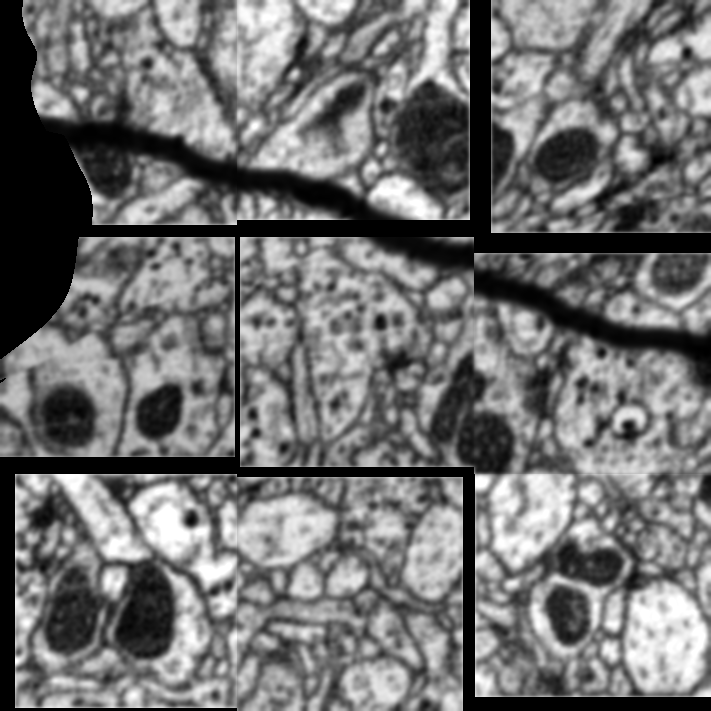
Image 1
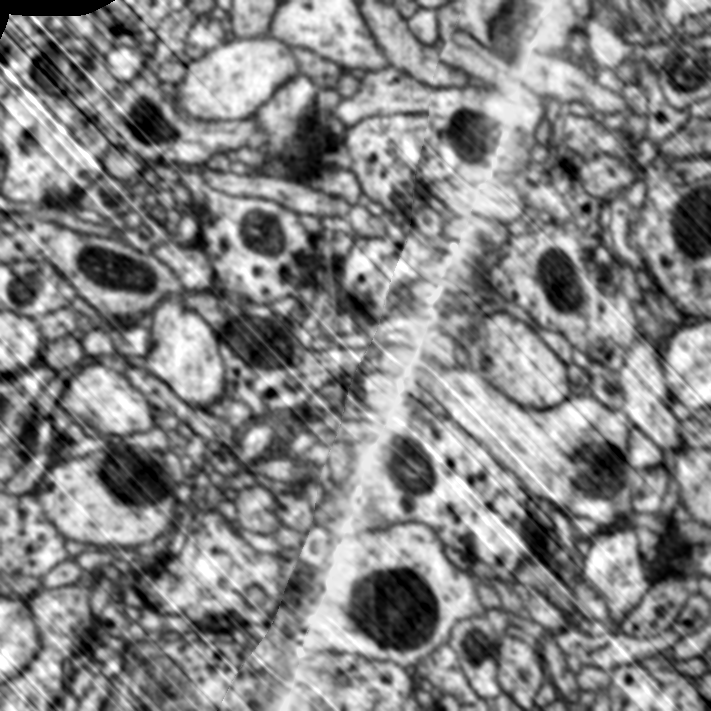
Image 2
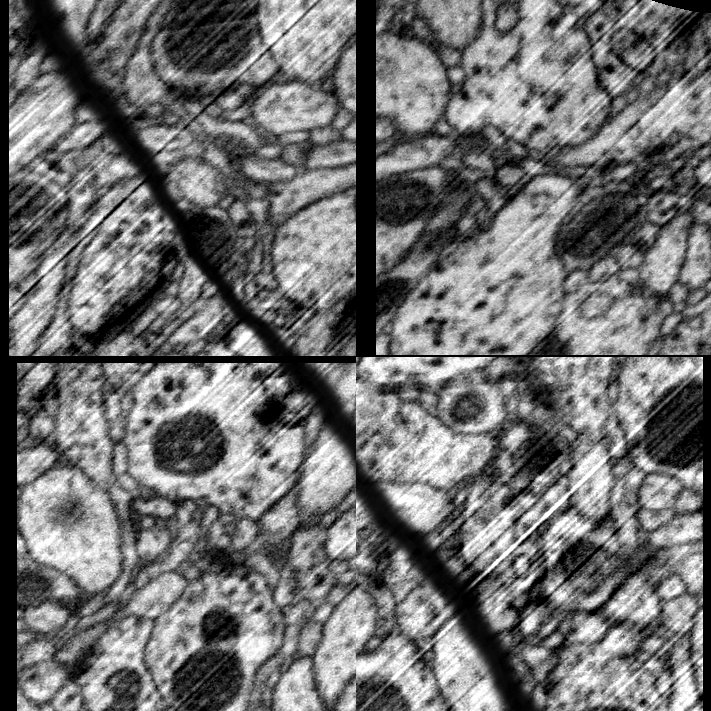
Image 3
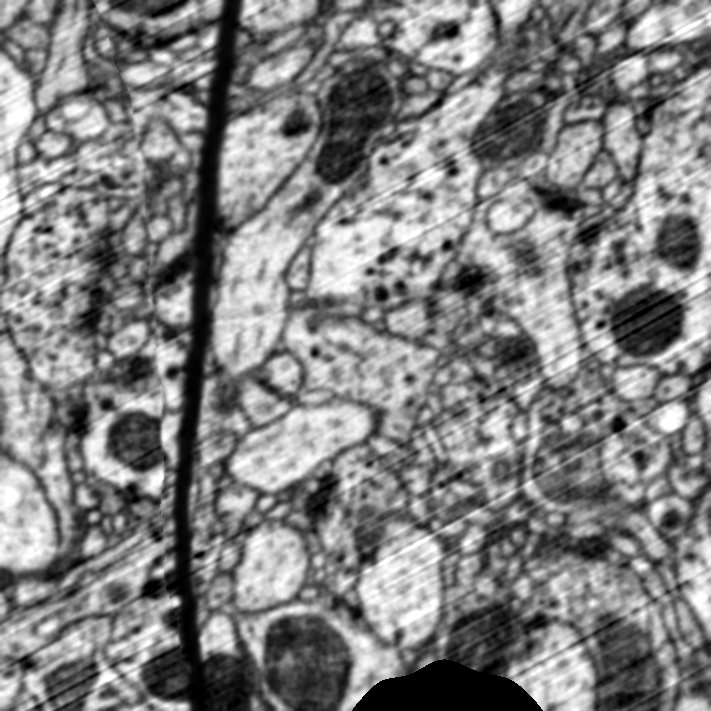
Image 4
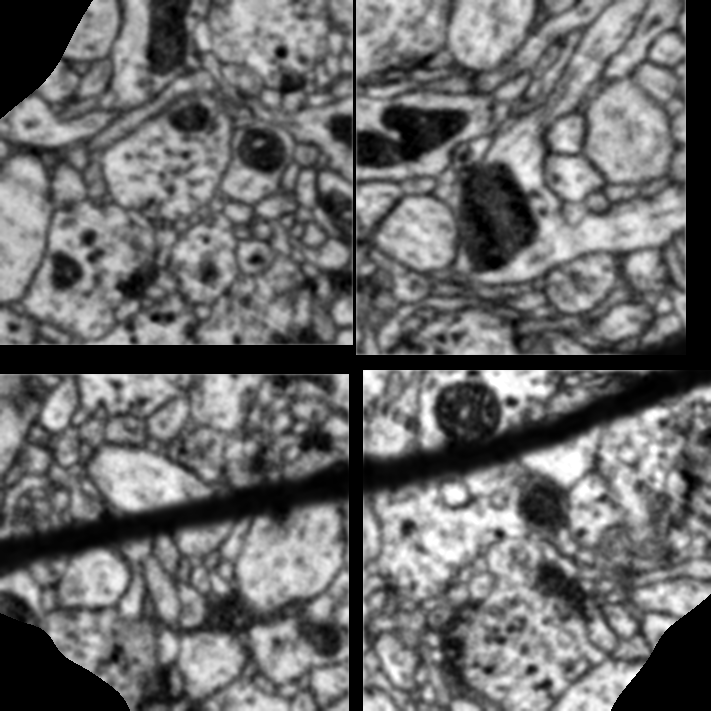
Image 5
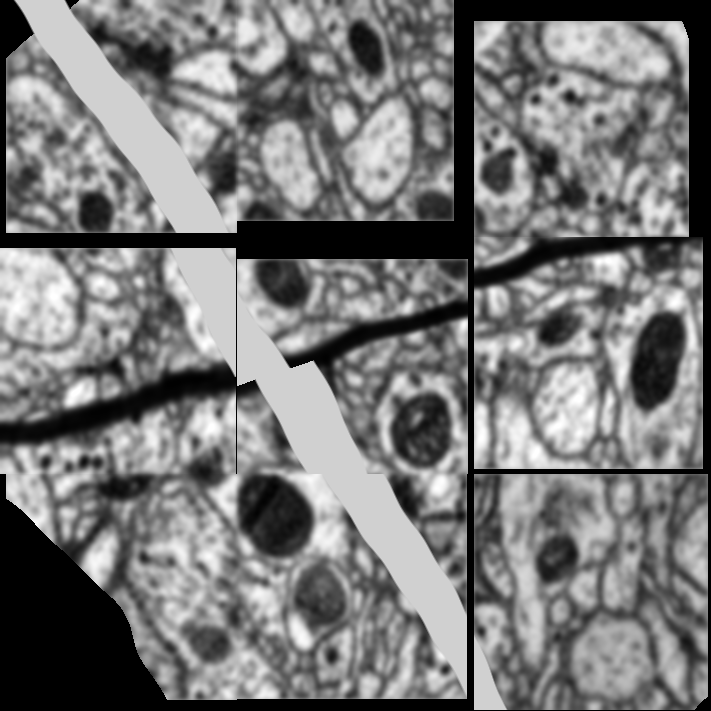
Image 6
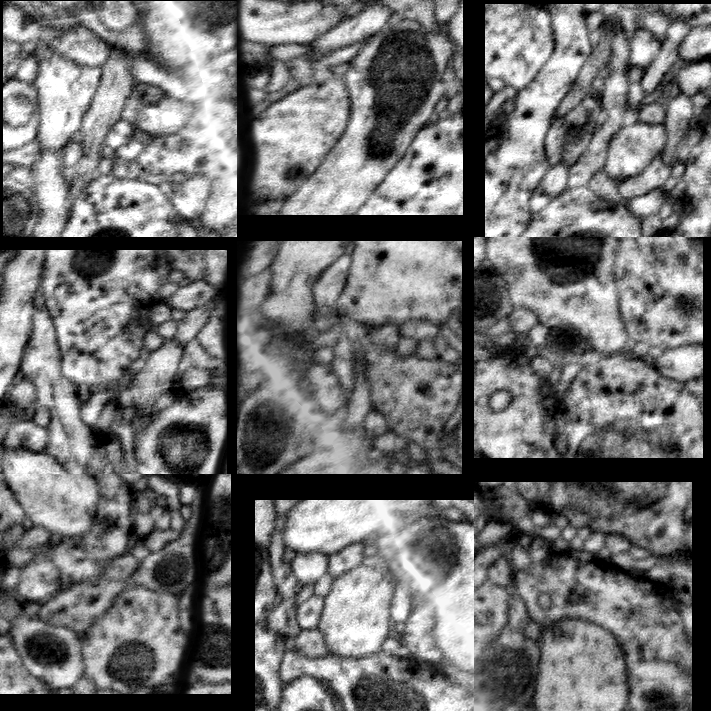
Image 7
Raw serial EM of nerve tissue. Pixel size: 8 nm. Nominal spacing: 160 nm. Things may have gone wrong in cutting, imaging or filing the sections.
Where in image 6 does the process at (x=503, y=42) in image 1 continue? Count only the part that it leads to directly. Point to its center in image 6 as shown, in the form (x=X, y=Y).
(x=620, y=591)

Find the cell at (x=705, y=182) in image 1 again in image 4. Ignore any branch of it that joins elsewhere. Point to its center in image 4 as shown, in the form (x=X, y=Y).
(x=578, y=143)

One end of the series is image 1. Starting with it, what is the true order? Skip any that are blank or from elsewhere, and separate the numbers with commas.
1, 5, 6, 2, 7, 4, 3

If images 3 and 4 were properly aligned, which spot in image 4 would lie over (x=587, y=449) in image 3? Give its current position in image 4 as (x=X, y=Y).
(x=552, y=349)

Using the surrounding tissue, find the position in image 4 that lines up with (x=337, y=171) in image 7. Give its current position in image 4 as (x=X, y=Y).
(x=296, y=188)

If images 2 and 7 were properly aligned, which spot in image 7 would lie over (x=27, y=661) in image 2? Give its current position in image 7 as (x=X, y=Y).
(x=596, y=619)

